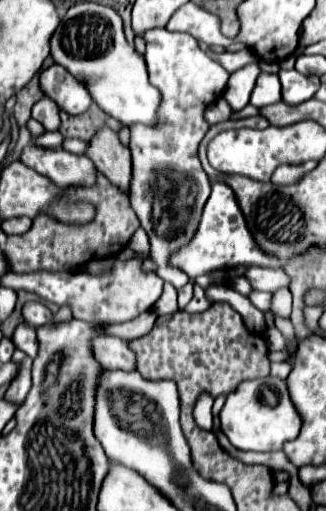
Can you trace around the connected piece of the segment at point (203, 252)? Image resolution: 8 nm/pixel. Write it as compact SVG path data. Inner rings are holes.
M213 181L211 195L205 203L205 209L203 209L203 215L201 215L201 221L199 221L199 227L197 227L193 239L187 245L183 245L171 253L169 265L185 271L191 279L195 279L199 275L205 275L209 271L223 269L223 267L225 269L233 269L237 265L279 267L279 259L267 257L265 253L259 253L259 249L255 249L255 241L251 241L251 233L245 225L245 219L237 205L235 193L231 191L229 185Z

